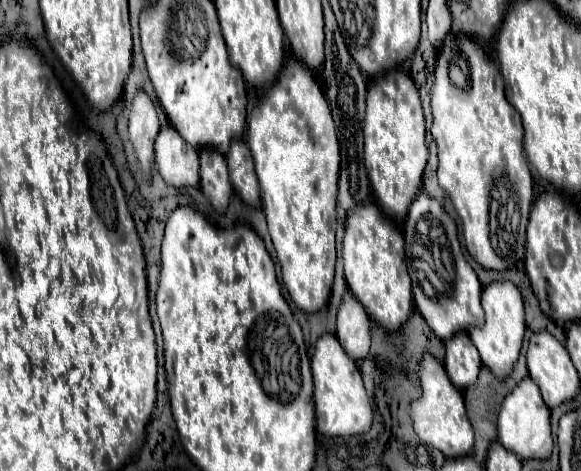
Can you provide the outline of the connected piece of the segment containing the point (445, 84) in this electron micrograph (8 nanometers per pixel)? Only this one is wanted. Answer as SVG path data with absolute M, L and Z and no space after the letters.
M454 35L452 39L446 39L444 45L458 45L464 57L468 59L470 67L470 79L472 85L468 89L456 89L450 87L448 79L448 65L450 65L450 51L454 47L440 49L436 59L436 71L434 71L434 87L432 87L432 137L438 145L438 181L440 187L448 193L452 199L464 229L464 241L468 253L484 267L484 269L510 269L516 267L524 257L524 243L526 243L526 225L532 209L532 197L534 197L534 181L530 173L530 165L526 161L526 155L522 153L522 121L518 117L518 111L512 109L512 105L506 101L504 93L504 79L486 51L466 35Z

